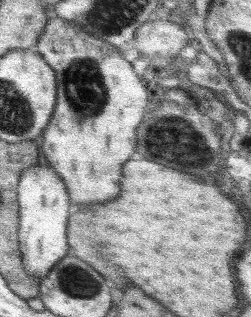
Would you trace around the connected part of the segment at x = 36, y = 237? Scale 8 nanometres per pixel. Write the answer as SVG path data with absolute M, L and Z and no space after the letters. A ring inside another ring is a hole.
M41 157L39 165L28 166L18 182L19 205L19 244L23 270L29 278L43 280L45 276L65 257L69 250L67 246L67 220L69 220L69 196L63 180L55 174L55 169Z

